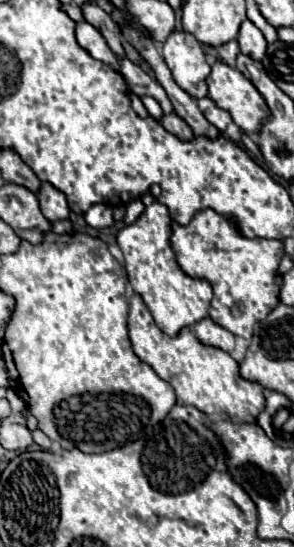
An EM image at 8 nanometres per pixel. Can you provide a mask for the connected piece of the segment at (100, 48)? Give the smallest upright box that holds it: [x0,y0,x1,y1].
[76,20,118,70]

